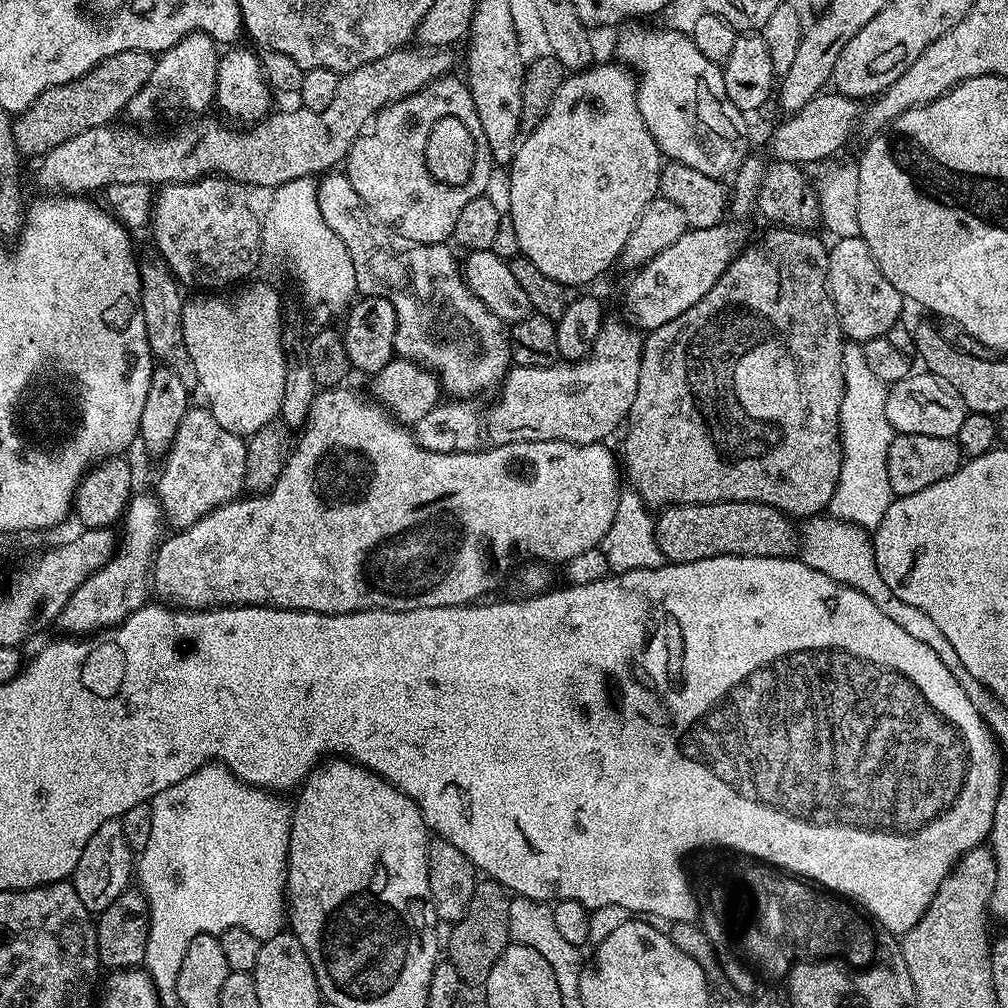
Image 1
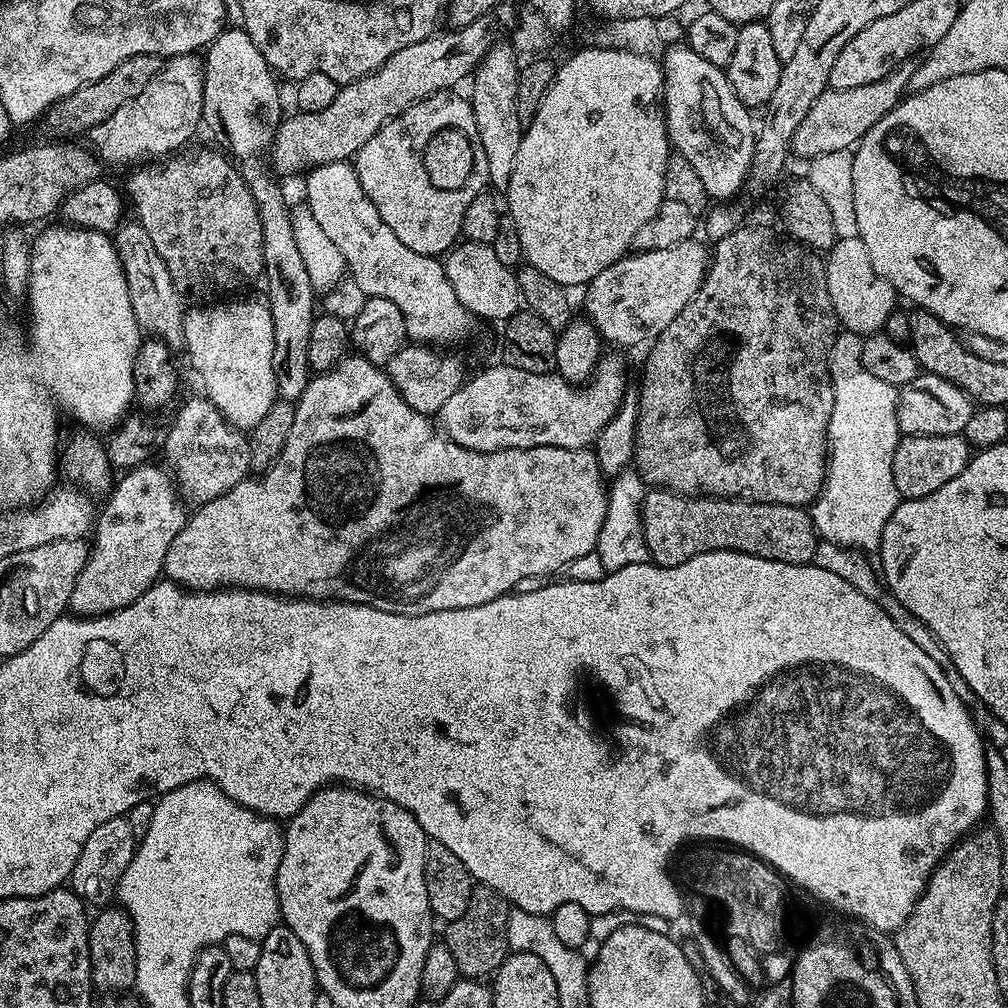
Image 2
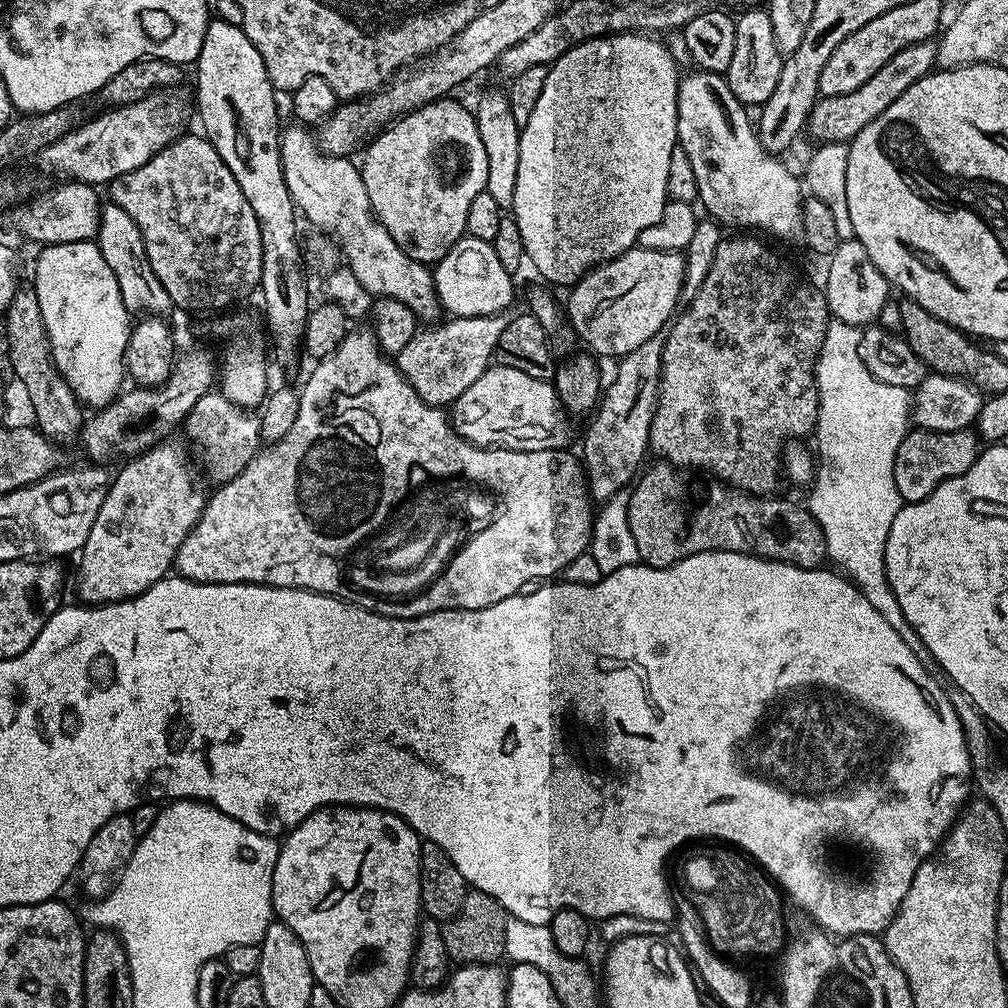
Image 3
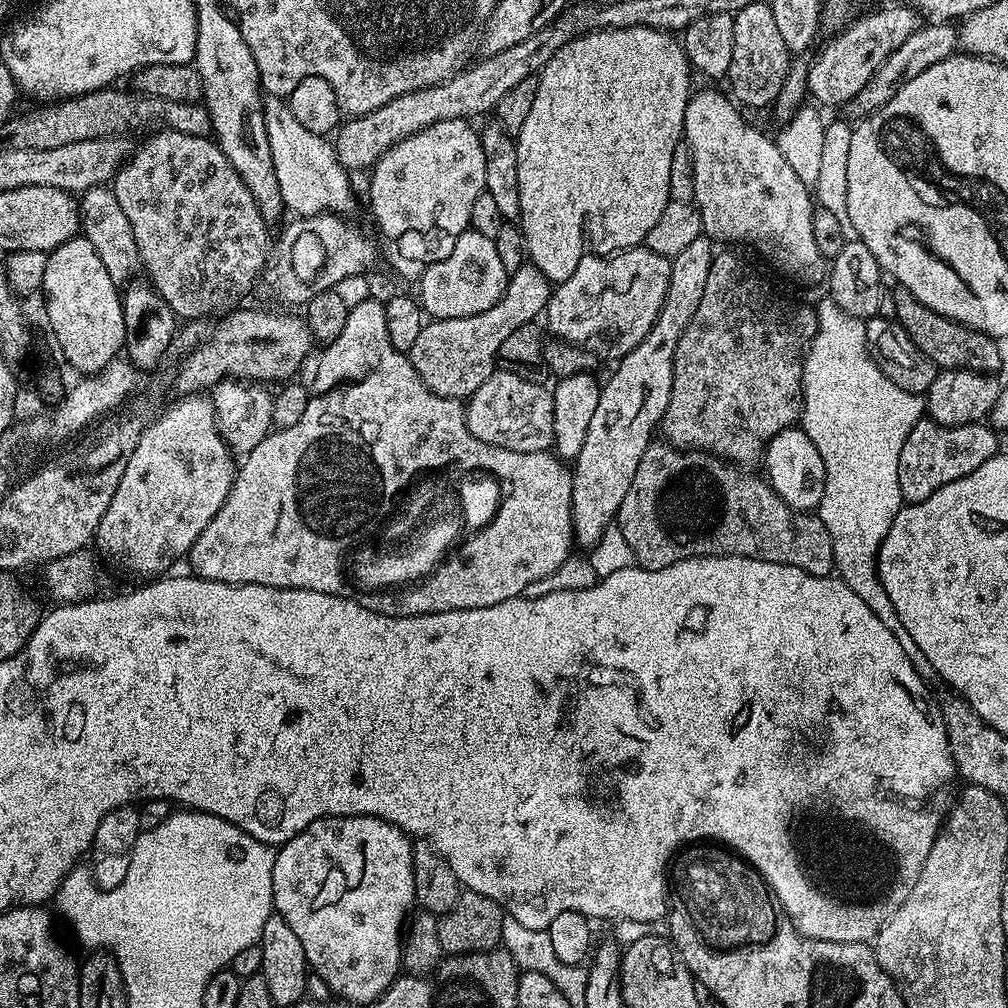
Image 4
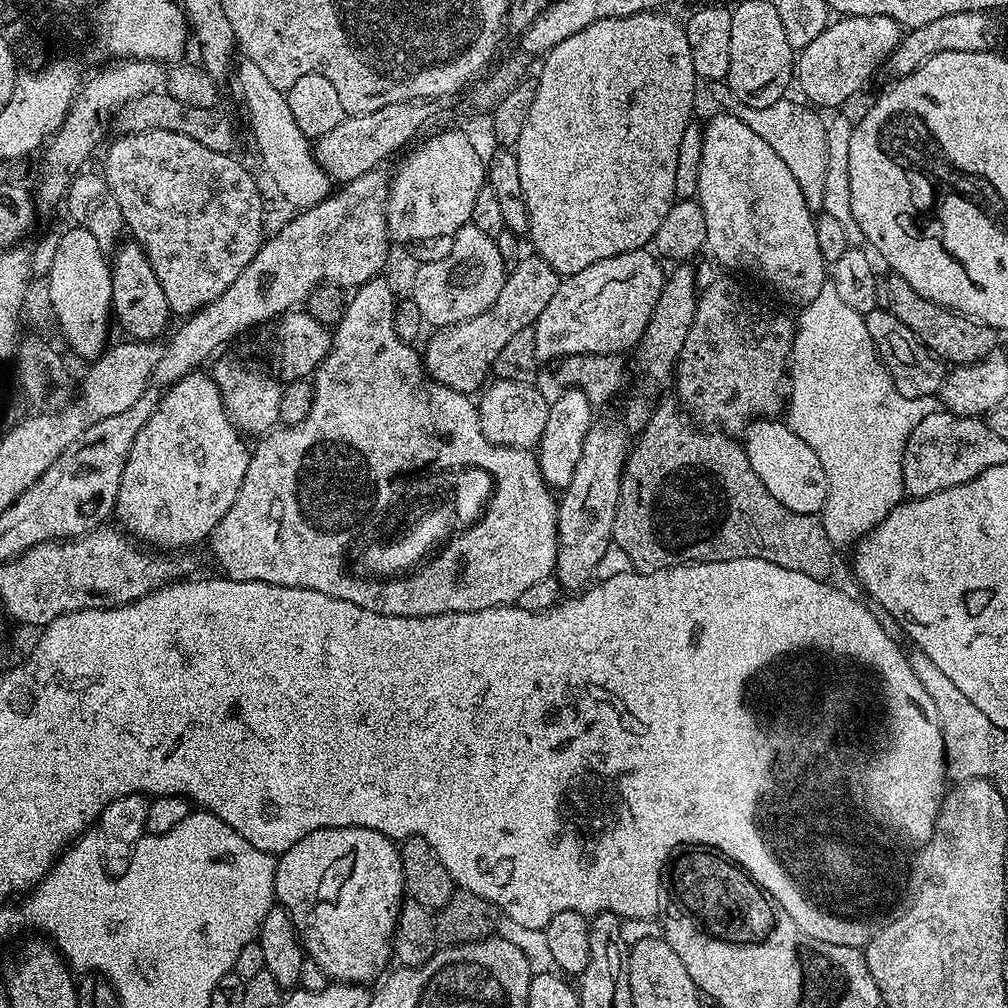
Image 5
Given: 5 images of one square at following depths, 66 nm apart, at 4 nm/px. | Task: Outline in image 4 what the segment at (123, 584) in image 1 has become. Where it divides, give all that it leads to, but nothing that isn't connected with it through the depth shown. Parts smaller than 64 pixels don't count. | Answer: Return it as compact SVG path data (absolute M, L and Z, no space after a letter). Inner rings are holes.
M204 394L176 398L169 412L145 427L126 470L122 470L122 482L118 482L118 490L114 490L114 498L96 527L94 544L100 547L99 555L113 556L126 571L146 576L142 578L167 573L175 560L187 557L198 534L222 510L237 467L216 427L211 399Z

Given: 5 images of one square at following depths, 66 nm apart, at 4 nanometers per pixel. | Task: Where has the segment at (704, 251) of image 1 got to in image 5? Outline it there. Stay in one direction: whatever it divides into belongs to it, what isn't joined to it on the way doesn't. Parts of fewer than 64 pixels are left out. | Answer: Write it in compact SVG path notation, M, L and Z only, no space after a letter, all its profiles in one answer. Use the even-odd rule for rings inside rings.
M637 250L602 258L586 270L578 270L578 274L563 277L534 325L537 361L552 362L561 356L607 356L623 353L623 348L635 349L650 314L654 314L654 302L662 294L666 279L663 266L651 251Z

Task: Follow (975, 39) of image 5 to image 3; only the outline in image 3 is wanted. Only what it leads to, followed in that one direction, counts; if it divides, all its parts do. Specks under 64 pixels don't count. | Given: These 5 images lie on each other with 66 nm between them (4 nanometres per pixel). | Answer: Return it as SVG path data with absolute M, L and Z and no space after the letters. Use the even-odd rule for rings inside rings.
M935 39L914 42L914 46L898 50L898 54L894 54L894 58L890 58L890 62L886 62L886 66L882 66L882 70L878 70L874 78L866 78L866 82L862 82L858 90L850 90L850 94L820 96L812 107L810 117L810 132L812 128L812 136L816 142L829 144L852 141L866 126L870 126L870 122L874 122L874 118L878 118L878 114L882 114L882 110L886 110L886 106L890 106L890 102L902 98L902 94L906 94L906 90L910 90L914 82L937 67L937 45Z

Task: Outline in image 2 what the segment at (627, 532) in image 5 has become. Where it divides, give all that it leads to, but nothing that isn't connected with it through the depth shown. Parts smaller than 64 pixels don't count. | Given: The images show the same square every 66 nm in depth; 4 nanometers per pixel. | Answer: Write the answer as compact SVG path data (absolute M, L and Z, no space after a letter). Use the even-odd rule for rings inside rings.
M656 488L647 493L641 506L641 522L651 563L664 568L678 566L703 552L745 552L787 564L811 564L816 559L818 533L807 507L757 504L754 500L726 496L683 496L680 492L669 492L667 488Z

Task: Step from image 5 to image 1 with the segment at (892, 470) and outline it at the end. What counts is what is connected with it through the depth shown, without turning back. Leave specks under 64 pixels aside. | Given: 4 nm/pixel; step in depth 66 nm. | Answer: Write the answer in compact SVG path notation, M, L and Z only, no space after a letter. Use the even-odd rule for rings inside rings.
M845 343L840 365L844 375L840 411L842 468L838 474L834 498L830 498L827 511L837 520L844 520L847 524L875 526L882 522L894 499L890 478L886 474L886 454L890 450L894 435L890 418L886 418L888 388L866 366L863 343Z

